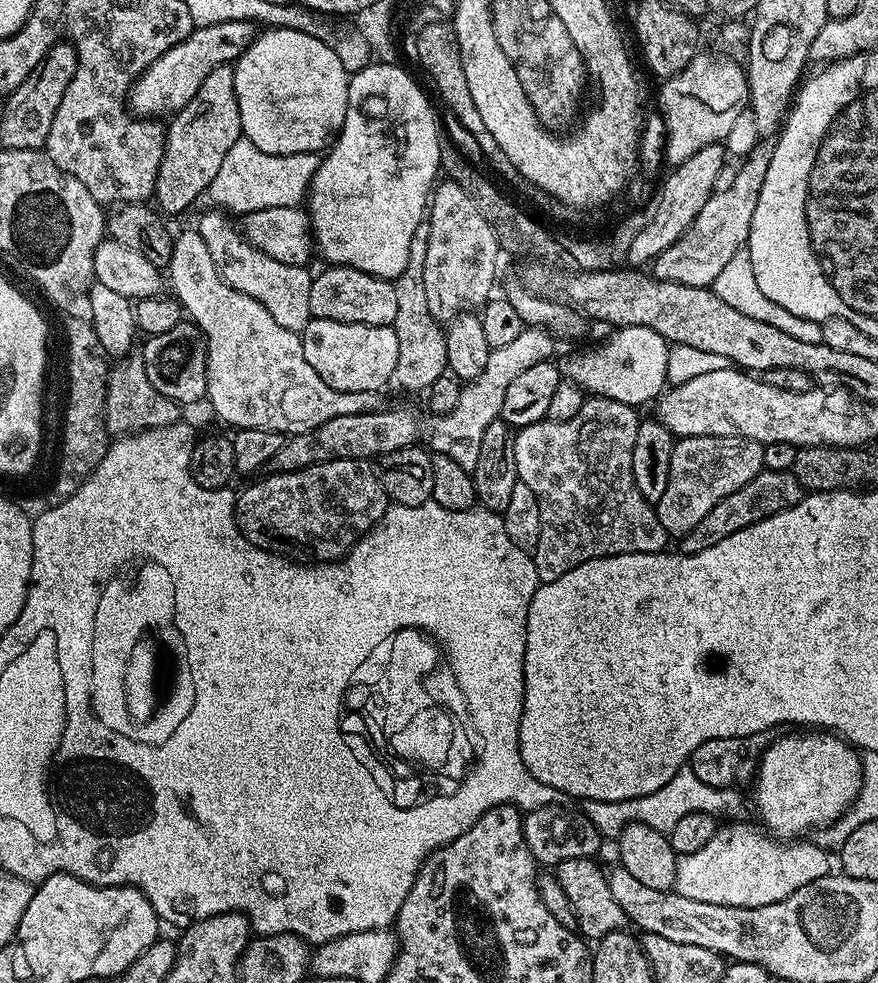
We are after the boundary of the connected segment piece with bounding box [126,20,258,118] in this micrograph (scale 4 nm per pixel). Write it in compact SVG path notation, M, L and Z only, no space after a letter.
M250 20L193 27L190 35L178 42L178 46L166 50L166 54L156 59L132 84L126 101L129 109L140 118L164 118L164 115L179 113L186 102L198 94L198 86L206 82L206 74L218 66L241 59L257 35L257 25Z

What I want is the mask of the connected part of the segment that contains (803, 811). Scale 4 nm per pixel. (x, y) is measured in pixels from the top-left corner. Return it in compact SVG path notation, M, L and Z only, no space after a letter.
M824 730L805 732L808 732L805 736L784 736L773 744L769 743L758 760L754 777L756 812L760 815L759 823L776 838L800 838L811 828L820 830L834 823L852 805L862 782L861 753L853 745Z

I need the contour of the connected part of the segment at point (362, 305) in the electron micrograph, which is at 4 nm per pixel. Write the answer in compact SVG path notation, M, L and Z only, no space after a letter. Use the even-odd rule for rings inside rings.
M339 266L325 267L325 272L316 272L310 286L310 314L318 320L334 322L350 322L362 326L392 326L398 318L398 294L393 281L383 280L374 274L366 274L362 270L342 268Z

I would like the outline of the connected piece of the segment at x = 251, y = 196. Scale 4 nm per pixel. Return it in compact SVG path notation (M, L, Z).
M242 138L226 150L226 159L222 161L218 174L214 174L214 182L210 182L206 200L212 203L209 205L213 209L228 214L270 210L274 206L295 208L305 203L320 162L321 157L314 152L268 154L266 150L258 150L254 142Z

